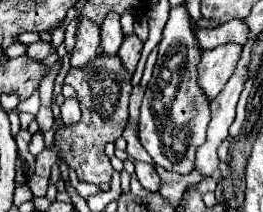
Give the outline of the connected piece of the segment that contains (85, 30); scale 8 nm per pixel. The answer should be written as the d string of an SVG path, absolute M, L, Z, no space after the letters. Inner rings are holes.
M81 19L79 29L75 33L71 67L83 67L85 63L89 63L89 59L97 55L97 49L99 49L99 27L89 19Z

